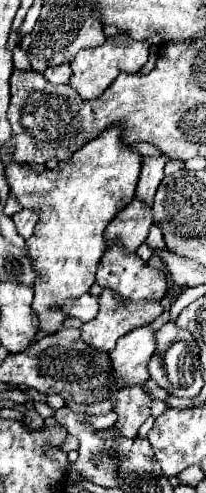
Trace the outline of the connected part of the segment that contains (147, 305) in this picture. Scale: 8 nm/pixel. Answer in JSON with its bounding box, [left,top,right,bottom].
[81,288,163,350]

